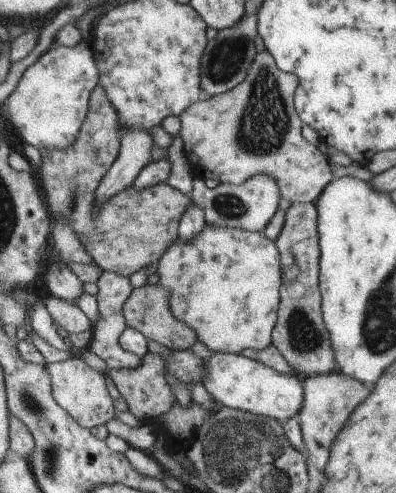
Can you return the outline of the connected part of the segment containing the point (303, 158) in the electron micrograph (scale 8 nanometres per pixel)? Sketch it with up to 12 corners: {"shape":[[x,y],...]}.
{"shape":[[266,49],[179,118],[192,172],[317,203],[330,159]]}

